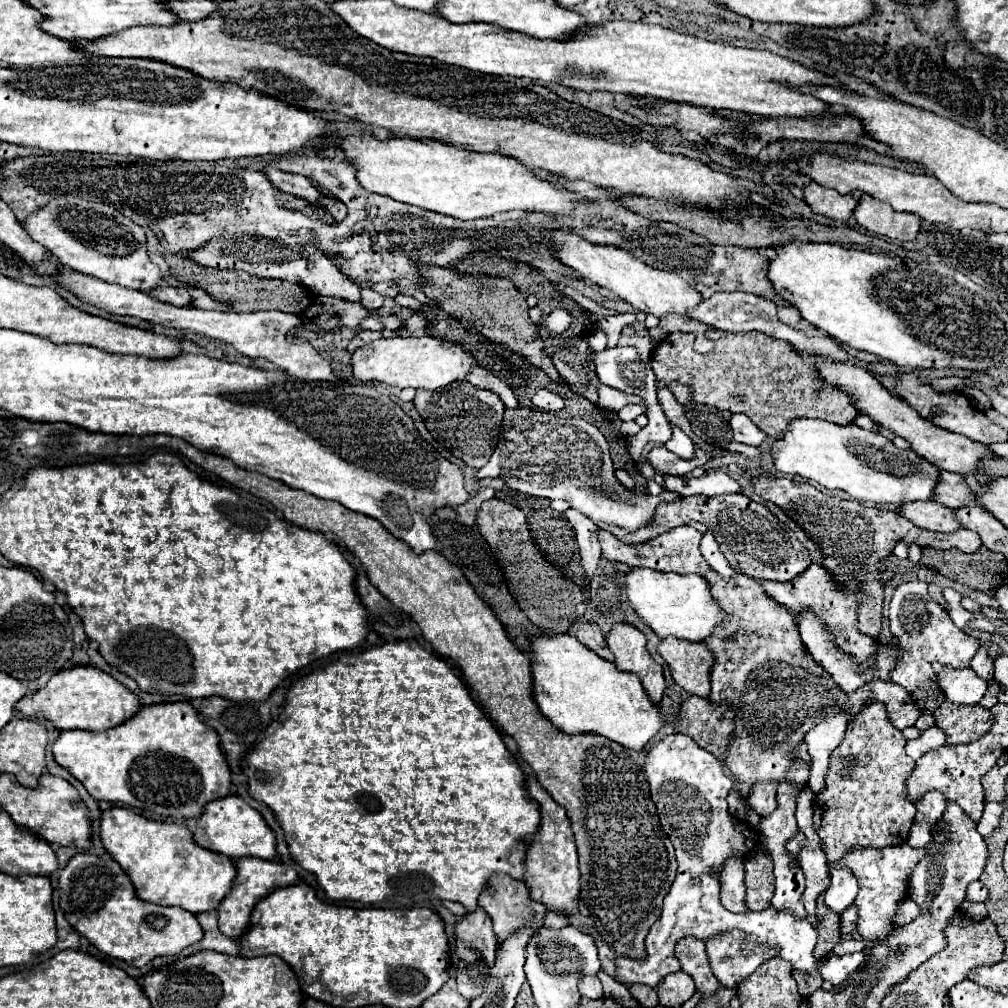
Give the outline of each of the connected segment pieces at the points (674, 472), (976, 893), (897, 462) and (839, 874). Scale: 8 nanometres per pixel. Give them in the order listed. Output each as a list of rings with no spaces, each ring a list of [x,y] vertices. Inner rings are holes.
[[[655,446],[653,450],[647,452],[647,462],[649,462],[657,472],[661,472],[661,474],[665,474],[665,476],[667,476],[667,474],[671,474],[671,476],[685,476],[685,474],[689,474],[691,470],[703,466],[707,460],[709,460],[709,454],[703,452],[703,450],[699,450],[699,448],[697,448],[695,458],[693,458],[691,462],[685,462],[685,460],[677,458],[673,452],[669,452],[669,450],[663,448],[663,446]]]
[[[973,881],[967,887],[967,900],[975,900],[975,902],[985,902],[988,897],[988,890],[979,881]]]
[[[799,418],[789,422],[785,436],[773,444],[773,462],[779,472],[803,476],[819,482],[829,490],[839,488],[859,502],[869,502],[889,508],[901,508],[903,504],[913,500],[933,500],[935,486],[939,482],[939,468],[927,462],[923,456],[917,456],[911,448],[901,450],[889,438],[871,430],[863,430],[855,424],[837,426],[825,420],[811,420],[811,418]]]
[[[831,866],[831,886],[825,892],[825,904],[841,914],[847,906],[851,906],[857,898],[859,882],[849,868],[833,868]]]

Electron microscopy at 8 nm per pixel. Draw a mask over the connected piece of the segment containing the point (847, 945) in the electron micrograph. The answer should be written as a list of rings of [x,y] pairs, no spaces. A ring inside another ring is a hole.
[[[841,940],[837,946],[835,946],[835,954],[853,954],[853,952],[863,952],[865,950],[865,942],[861,940]]]

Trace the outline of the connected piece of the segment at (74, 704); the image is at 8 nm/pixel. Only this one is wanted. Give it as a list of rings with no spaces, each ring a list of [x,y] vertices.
[[[75,666],[53,674],[43,688],[33,696],[21,698],[15,708],[31,718],[49,720],[59,730],[109,730],[131,720],[143,706],[139,698],[111,674],[91,666]]]

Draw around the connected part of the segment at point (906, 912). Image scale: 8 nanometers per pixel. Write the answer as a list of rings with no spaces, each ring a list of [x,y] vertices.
[[[903,900],[897,908],[897,914],[895,914],[895,926],[899,924],[909,924],[920,914],[920,907],[913,902],[913,900]]]

